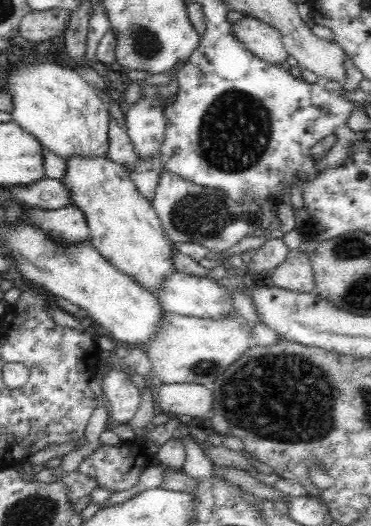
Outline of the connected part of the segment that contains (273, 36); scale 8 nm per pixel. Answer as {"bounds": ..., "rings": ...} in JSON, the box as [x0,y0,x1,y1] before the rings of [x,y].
{"bounds":[232,17,290,66],"rings":[[[243,17],[241,22],[238,22],[232,26],[232,28],[235,37],[241,41],[241,43],[244,43],[247,49],[249,49],[249,51],[251,51],[251,53],[253,53],[253,55],[258,57],[261,61],[265,61],[271,65],[280,66],[280,64],[287,61],[287,58],[290,56],[285,51],[285,46],[283,45],[281,34],[278,32],[278,29],[275,29],[273,26],[261,20],[257,20],[253,17]]]}

